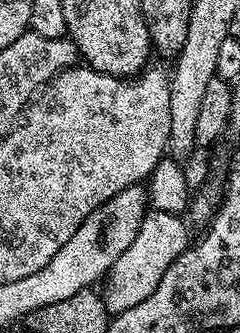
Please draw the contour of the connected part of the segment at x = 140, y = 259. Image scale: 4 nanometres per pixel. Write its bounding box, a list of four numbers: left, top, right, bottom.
[106,211,189,309]

